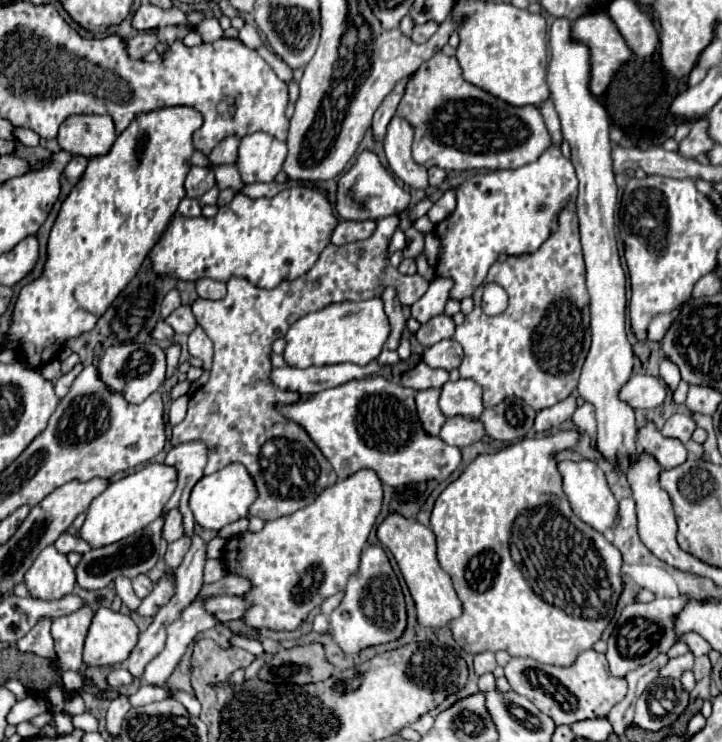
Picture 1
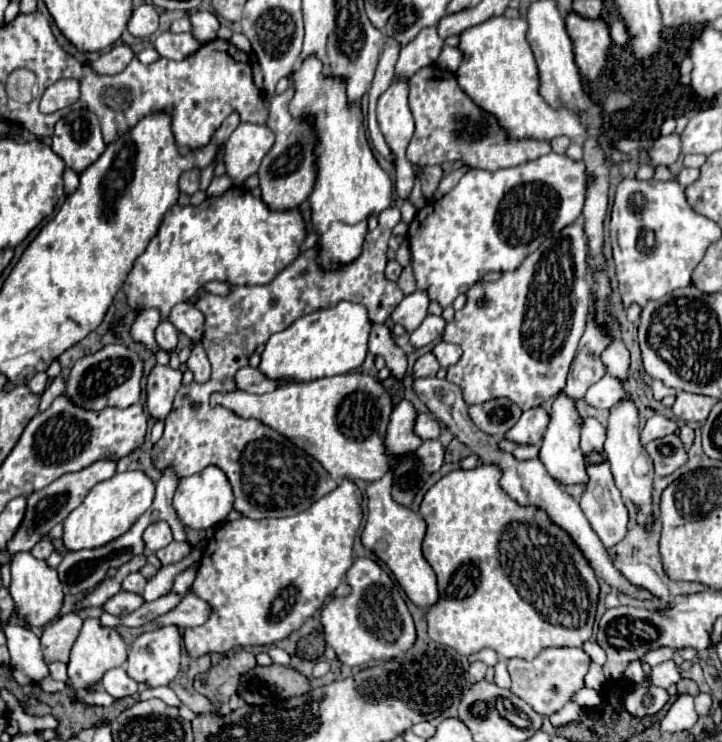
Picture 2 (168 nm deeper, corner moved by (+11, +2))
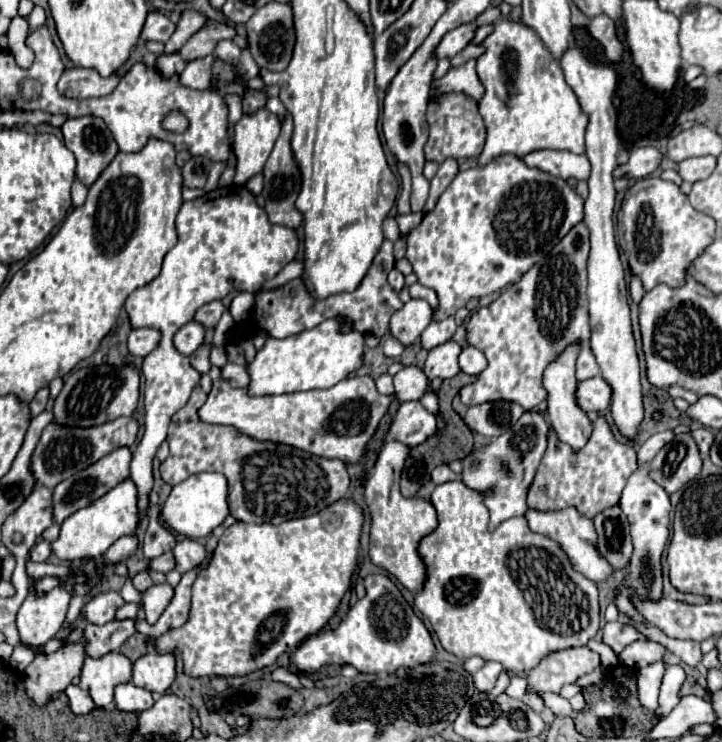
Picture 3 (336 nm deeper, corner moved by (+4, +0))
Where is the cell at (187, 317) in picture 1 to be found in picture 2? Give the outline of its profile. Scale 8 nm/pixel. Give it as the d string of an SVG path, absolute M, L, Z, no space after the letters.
M185 301L173 307L169 321L187 337L193 341L199 341L203 337L203 325L205 325L205 315L195 307L193 301Z

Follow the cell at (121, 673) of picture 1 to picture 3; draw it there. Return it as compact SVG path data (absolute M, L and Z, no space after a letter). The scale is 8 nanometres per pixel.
M120 683L114 689L114 705L120 711L140 713L140 711L148 709L152 703L154 703L152 693L142 687L136 687L134 683Z

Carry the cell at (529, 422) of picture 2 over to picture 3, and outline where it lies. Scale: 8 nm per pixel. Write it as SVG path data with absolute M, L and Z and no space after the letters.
M526 411L514 427L504 431L504 435L492 439L488 445L478 445L470 455L462 459L464 471L462 471L462 481L476 491L488 491L492 489L492 495L486 495L484 503L490 509L490 531L494 531L502 521L514 517L514 515L524 515L528 505L526 505L526 495L528 487L536 475L536 469L542 461L542 455L548 445L548 421L540 411Z

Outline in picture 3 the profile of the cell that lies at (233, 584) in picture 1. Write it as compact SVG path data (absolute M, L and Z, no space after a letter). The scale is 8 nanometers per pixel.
M140 611L134 619L124 621L110 621L104 625L86 625L84 635L88 635L88 651L86 655L106 655L108 651L118 651L120 645L136 633L136 621L144 619L144 613Z

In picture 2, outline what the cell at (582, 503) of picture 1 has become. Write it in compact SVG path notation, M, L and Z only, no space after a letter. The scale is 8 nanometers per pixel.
M563 391L555 395L555 401L551 405L549 415L549 427L543 435L543 443L539 449L539 459L545 463L549 475L559 481L561 485L573 485L573 483L587 483L587 471L583 463L583 453L579 447L579 435L581 435L581 415L577 411L577 401L565 395Z

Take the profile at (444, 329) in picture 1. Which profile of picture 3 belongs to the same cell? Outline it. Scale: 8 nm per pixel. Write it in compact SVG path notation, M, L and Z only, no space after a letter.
M448 317L448 319L442 319L442 321L432 321L432 323L424 329L424 333L422 333L422 337L420 337L422 347L424 347L426 351L430 351L430 349L434 349L434 347L450 341L452 335L454 335L454 331L456 331L454 317Z

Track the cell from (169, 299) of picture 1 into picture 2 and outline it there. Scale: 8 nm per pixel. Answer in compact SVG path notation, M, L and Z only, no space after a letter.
M145 309L137 315L137 321L133 323L133 329L131 329L131 337L135 343L141 343L151 355L155 355L157 363L161 365L169 365L169 355L157 345L153 333L159 325L161 317L159 317L159 311L157 309Z

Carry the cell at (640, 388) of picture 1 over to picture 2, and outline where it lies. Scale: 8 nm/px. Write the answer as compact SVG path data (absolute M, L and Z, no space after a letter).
M609 375L601 377L601 381L591 385L585 393L585 401L595 409L611 409L623 397L625 397L625 387Z

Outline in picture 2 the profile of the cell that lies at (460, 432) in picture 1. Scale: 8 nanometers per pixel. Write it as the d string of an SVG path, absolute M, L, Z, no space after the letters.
M417 409L417 421L413 425L413 431L417 437L425 439L439 439L439 421L433 419L433 415L427 409Z

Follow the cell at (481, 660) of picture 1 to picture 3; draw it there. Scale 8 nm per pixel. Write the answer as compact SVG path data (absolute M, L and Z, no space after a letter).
M488 661L478 673L474 673L474 685L476 689L480 691L492 691L496 679L498 679L498 673L502 671L502 665L496 663L496 661Z

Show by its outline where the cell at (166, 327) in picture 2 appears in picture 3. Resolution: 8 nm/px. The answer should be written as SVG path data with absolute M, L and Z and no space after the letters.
M196 321L186 323L184 327L178 329L178 333L174 335L174 347L178 349L178 353L182 353L184 357L190 357L204 341L204 327L200 327Z

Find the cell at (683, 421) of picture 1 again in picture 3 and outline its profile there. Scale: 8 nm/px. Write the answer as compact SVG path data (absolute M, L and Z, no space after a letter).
M666 429L666 431L658 431L654 433L640 449L638 449L638 463L648 463L656 457L656 453L674 439L674 431Z

